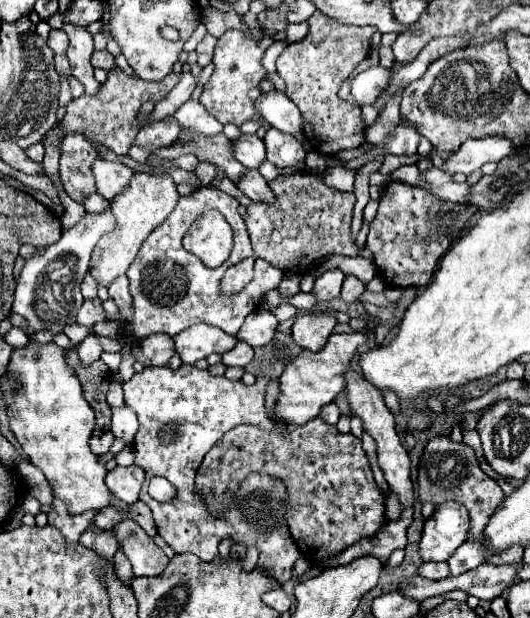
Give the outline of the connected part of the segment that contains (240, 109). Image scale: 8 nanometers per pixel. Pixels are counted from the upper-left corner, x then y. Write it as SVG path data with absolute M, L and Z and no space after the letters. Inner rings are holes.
M227 30L217 46L215 46L215 54L213 54L213 74L209 78L209 82L203 88L201 94L201 104L207 108L207 112L217 118L221 124L235 124L241 126L245 120L249 120L257 110L255 110L255 100L261 96L261 80L265 78L265 68L261 64L263 58L263 50L257 46L257 40L245 36L241 30Z

